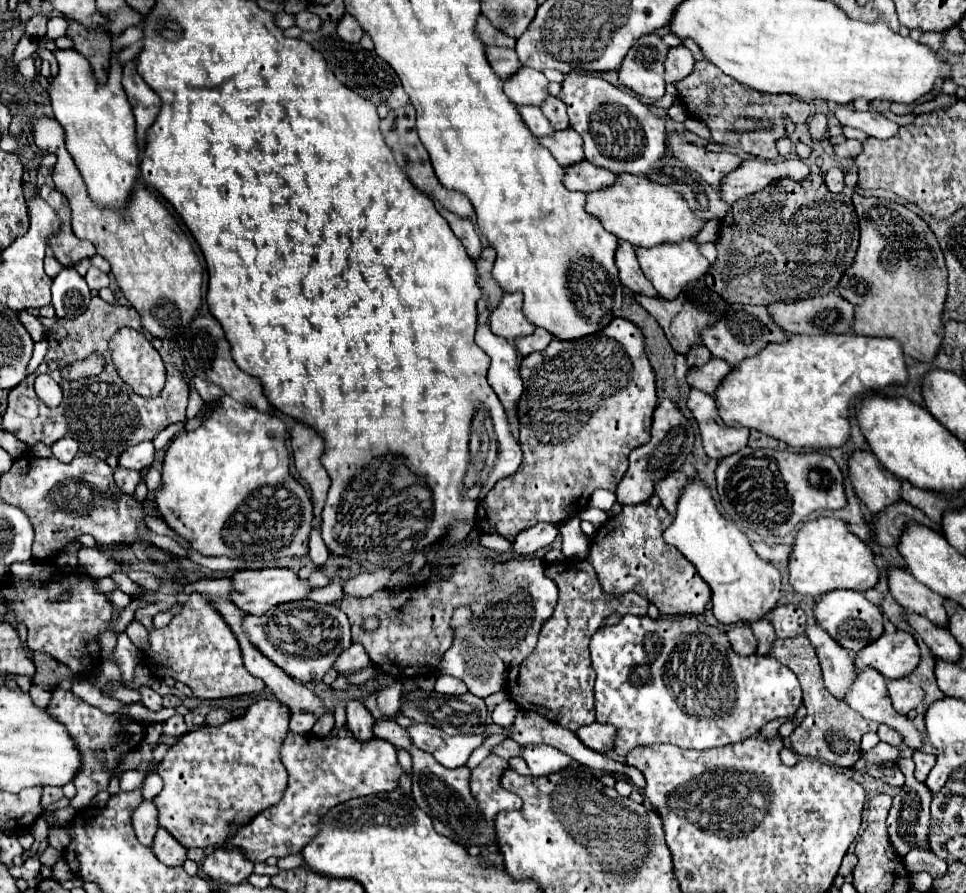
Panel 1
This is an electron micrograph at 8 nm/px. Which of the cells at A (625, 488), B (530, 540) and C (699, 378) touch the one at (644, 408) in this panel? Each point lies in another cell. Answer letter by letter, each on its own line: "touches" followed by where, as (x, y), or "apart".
A: touches (639, 446)
B: touches (534, 526)
C: apart

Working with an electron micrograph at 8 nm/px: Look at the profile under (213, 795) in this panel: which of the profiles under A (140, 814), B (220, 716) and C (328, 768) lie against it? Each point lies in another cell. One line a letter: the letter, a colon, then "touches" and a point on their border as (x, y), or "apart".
A: touches (157, 812)
B: touches (218, 724)
C: touches (272, 804)

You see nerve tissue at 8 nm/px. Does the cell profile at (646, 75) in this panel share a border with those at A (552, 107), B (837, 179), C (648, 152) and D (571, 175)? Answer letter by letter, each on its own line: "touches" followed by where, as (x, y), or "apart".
A: apart
B: apart
C: touches (630, 91)
D: apart

